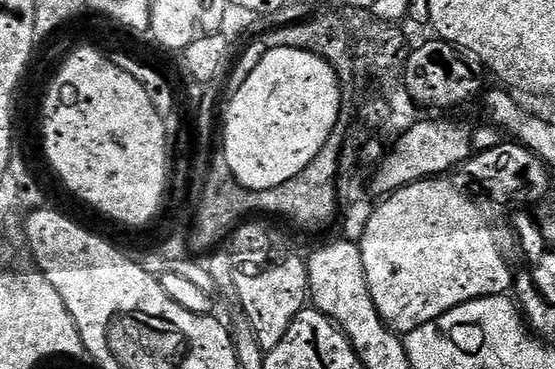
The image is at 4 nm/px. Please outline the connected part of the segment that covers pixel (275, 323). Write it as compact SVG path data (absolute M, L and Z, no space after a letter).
M246 220L233 231L231 235L231 253L233 256L233 279L235 280L236 301L241 301L244 321L251 324L255 336L259 340L261 349L268 352L287 336L287 328L299 316L301 310L306 309L309 302L309 268L306 255L300 254L283 235L269 226L264 226L261 220Z

